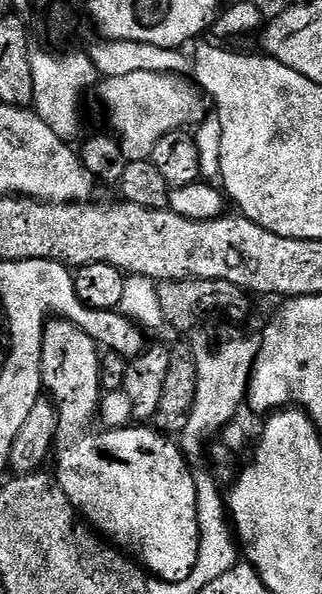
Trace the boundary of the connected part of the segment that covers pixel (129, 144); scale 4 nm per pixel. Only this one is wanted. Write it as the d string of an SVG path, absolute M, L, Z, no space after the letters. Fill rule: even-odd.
M129 72L129 76L103 78L98 83L99 98L111 117L110 129L121 139L128 162L146 162L161 136L174 130L186 131L204 121L204 95L194 81L186 82L178 73Z

